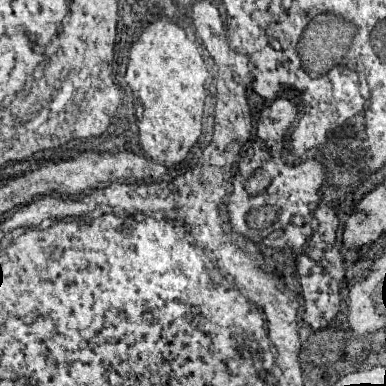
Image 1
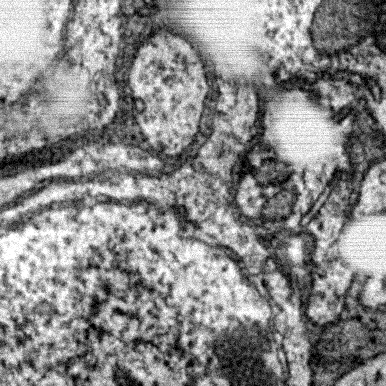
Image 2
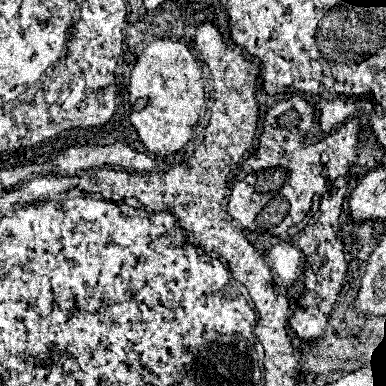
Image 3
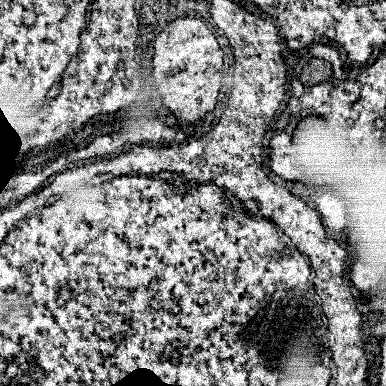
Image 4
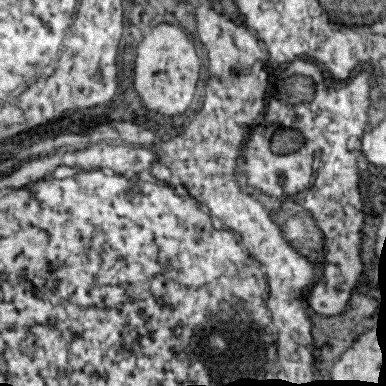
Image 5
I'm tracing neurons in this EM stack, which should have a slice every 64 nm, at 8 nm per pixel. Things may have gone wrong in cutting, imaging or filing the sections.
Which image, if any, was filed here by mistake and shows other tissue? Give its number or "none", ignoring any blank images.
none

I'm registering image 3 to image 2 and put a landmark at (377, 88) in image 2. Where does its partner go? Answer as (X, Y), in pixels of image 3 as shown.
(373, 108)

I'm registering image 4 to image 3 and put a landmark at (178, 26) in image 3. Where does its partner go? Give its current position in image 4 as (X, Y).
(188, 0)

